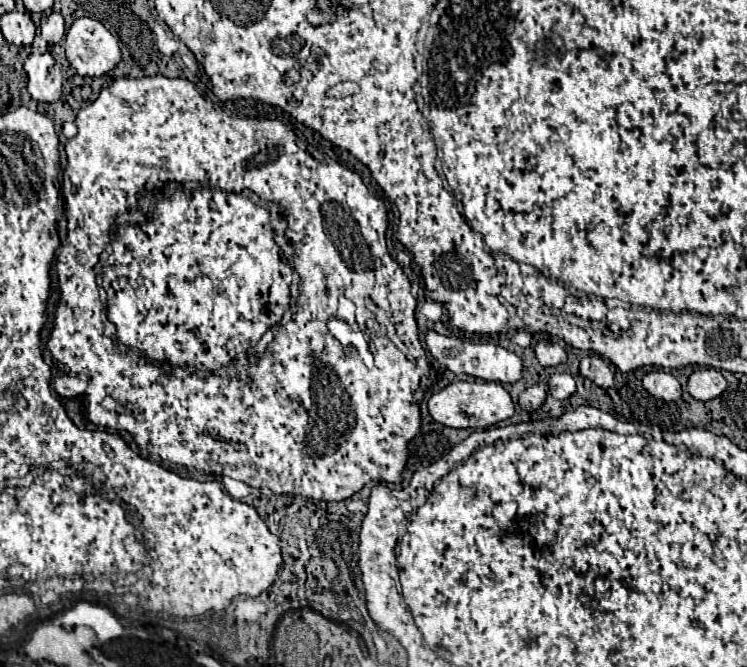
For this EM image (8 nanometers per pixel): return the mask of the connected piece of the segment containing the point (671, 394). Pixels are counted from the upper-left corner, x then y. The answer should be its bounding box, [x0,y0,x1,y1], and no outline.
[642,371,682,401]

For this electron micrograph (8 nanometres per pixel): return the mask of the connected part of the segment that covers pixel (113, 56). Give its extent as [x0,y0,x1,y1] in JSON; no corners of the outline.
[64,17,122,77]

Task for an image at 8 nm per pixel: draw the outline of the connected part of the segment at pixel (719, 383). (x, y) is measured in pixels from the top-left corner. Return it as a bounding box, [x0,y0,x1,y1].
[688,369,728,401]

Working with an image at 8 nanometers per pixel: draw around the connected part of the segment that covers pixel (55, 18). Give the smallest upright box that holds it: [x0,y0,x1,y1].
[40,11,64,45]

